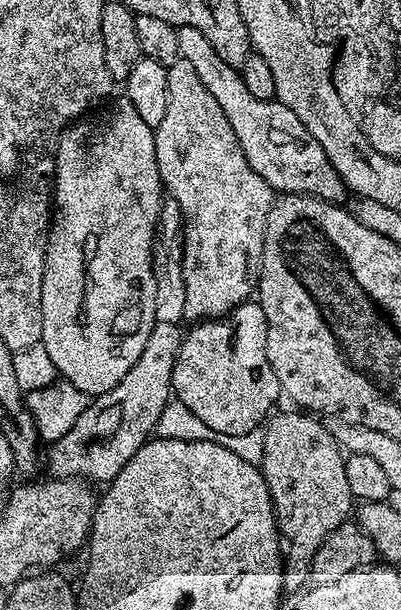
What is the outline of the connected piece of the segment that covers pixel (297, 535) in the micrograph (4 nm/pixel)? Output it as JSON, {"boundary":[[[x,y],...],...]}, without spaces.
{"boundary":[[[293,411],[269,417],[262,437],[260,467],[274,503],[274,516],[278,519],[278,545],[281,546],[283,555],[282,583],[287,593],[298,594],[307,587],[312,558],[316,550],[320,550],[320,542],[324,542],[324,538],[328,538],[332,530],[336,530],[351,519],[350,504],[353,505],[355,499],[348,490],[348,477],[344,474],[346,456],[343,449],[334,441],[334,435],[330,433],[329,427],[313,415]]]}

